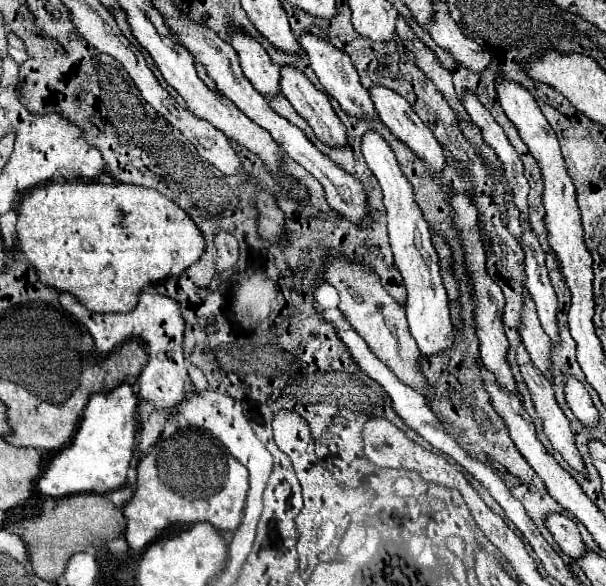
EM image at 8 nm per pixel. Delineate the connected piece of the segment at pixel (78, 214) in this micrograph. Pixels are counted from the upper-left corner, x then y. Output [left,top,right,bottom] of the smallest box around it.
[16,179,204,313]

